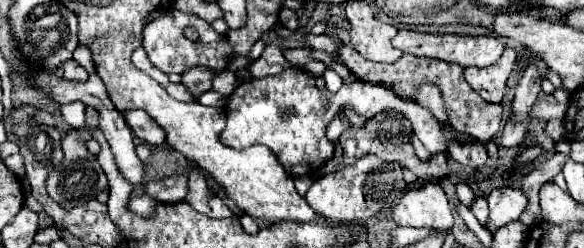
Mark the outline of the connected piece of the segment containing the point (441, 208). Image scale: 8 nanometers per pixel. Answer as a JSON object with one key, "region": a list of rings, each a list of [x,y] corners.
{"region":[[[427,182],[421,188],[411,188],[393,208],[393,220],[399,226],[441,228],[451,230],[453,212],[439,184]]]}

